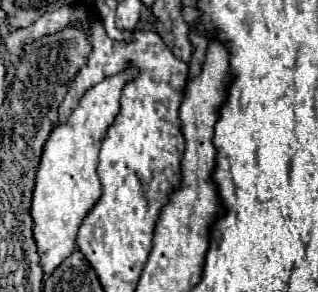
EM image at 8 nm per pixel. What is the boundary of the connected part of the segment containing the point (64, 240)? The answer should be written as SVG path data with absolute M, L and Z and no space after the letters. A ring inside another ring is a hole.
M126 65L124 71L110 75L90 87L80 99L78 107L70 113L68 121L58 125L50 139L44 145L44 153L40 159L40 169L36 173L36 189L32 197L32 219L34 219L34 237L40 249L40 265L44 273L52 273L66 257L76 249L76 233L90 213L90 209L98 203L102 189L96 175L98 167L98 151L100 145L120 113L120 95L126 83L138 77L138 69L134 65Z

